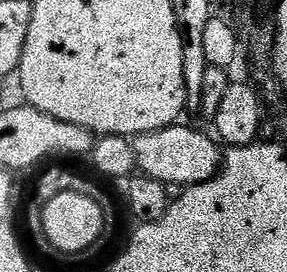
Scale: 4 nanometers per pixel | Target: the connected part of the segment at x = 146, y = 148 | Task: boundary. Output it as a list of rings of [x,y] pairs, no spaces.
[[[180,126],[163,127],[150,132],[149,135],[137,135],[132,139],[137,168],[152,179],[167,183],[176,189],[210,181],[222,166],[221,144],[211,134],[203,135],[192,127]]]

